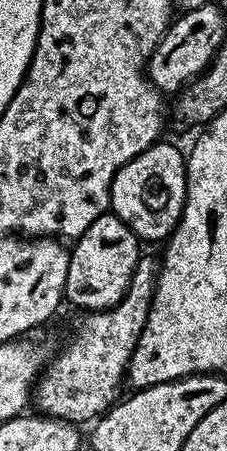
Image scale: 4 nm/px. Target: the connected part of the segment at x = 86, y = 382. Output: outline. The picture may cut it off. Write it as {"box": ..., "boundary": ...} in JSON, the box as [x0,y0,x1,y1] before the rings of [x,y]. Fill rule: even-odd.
{"box":[35,255,158,423],"boundary":[[[142,255],[137,260],[135,275],[131,275],[131,283],[123,295],[123,299],[115,307],[110,309],[99,309],[89,311],[85,317],[73,329],[69,342],[62,347],[55,356],[41,370],[40,376],[35,384],[35,403],[37,399],[38,414],[54,417],[58,421],[70,423],[82,423],[81,421],[92,422],[117,404],[121,393],[121,381],[126,380],[129,360],[133,354],[133,348],[137,345],[137,339],[141,336],[143,327],[147,323],[147,315],[153,302],[153,288],[157,286],[158,262],[149,258],[149,255]]]}

